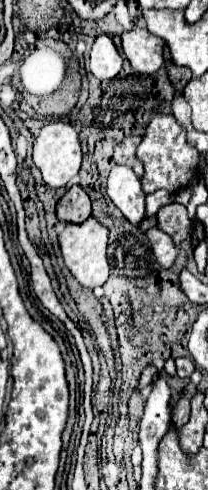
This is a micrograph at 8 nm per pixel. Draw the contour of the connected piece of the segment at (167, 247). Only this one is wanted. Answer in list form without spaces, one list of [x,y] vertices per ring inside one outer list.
[[[159,227],[147,229],[145,235],[147,235],[149,243],[151,243],[155,259],[161,263],[161,267],[169,269],[175,263],[175,257],[177,257],[177,247],[173,245],[171,237],[167,237],[167,233],[163,233]]]

